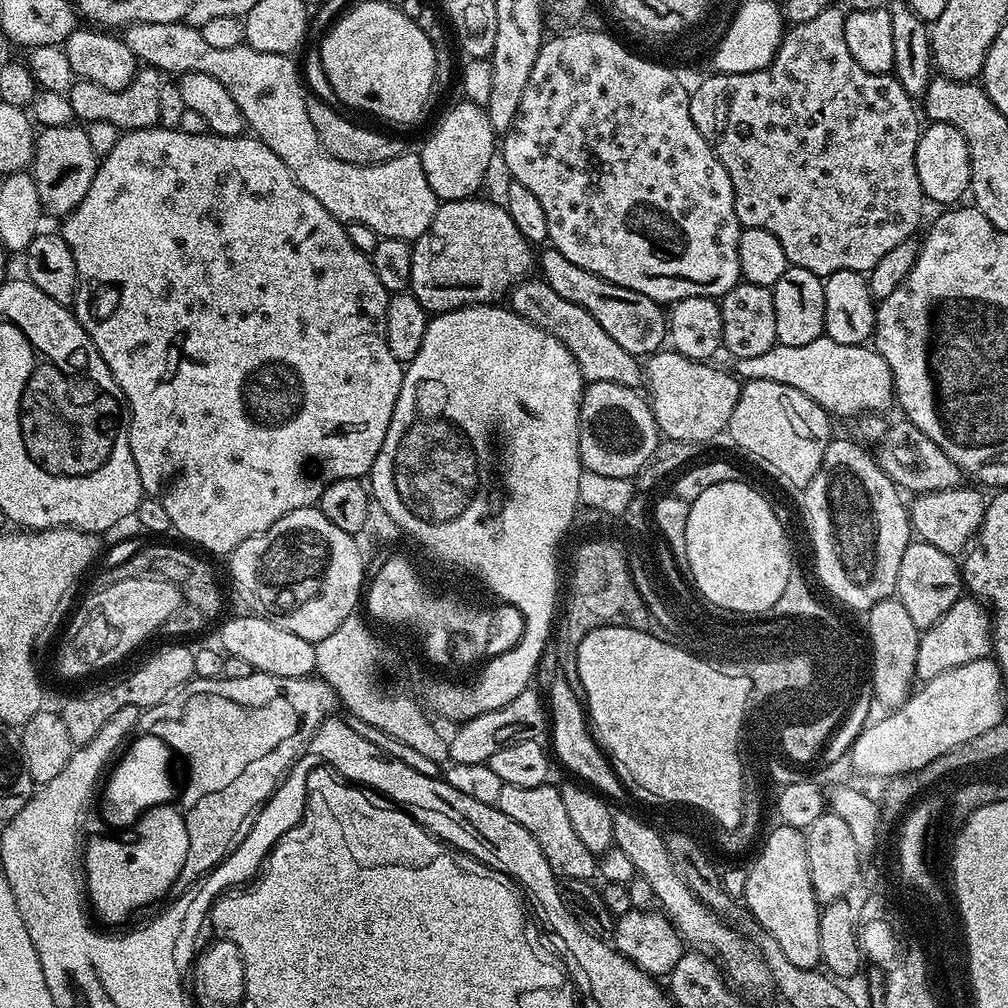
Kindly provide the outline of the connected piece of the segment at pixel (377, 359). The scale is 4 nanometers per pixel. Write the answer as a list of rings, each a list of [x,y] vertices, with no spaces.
[[[157,126],[157,127],[154,127],[154,128],[143,128],[143,129],[142,129],[142,130],[134,130],[134,131],[133,131],[133,132],[124,132],[124,133],[123,133],[123,134],[120,134],[120,135],[117,135],[117,136],[120,136],[120,137],[118,137],[118,138],[117,138],[117,140],[116,140],[116,145],[114,145],[114,146],[113,146],[113,148],[112,148],[112,149],[110,149],[110,150],[109,150],[109,152],[108,152],[108,153],[106,153],[106,154],[105,154],[105,156],[104,156],[104,153],[103,153],[103,156],[102,156],[102,159],[101,159],[101,160],[100,160],[100,161],[99,161],[99,163],[97,163],[97,166],[96,166],[96,173],[95,173],[95,174],[94,174],[94,182],[90,182],[90,190],[86,190],[86,198],[82,198],[82,202],[78,202],[78,206],[77,206],[77,207],[76,207],[76,208],[75,208],[75,210],[73,210],[73,211],[72,211],[72,213],[71,213],[71,214],[69,214],[69,215],[68,215],[68,216],[65,216],[65,217],[63,217],[63,220],[62,220],[62,223],[61,223],[61,224],[64,224],[64,225],[62,225],[62,226],[60,226],[60,225],[59,225],[59,228],[58,228],[58,231],[59,231],[59,234],[60,234],[60,236],[61,236],[61,238],[63,238],[63,239],[64,239],[64,241],[65,241],[65,242],[66,242],[66,246],[70,246],[70,254],[74,254],[74,262],[75,262],[75,263],[76,263],[76,298],[75,298],[75,301],[74,301],[74,315],[75,315],[75,317],[76,317],[76,321],[77,321],[77,322],[79,322],[79,324],[81,324],[81,326],[82,326],[82,327],[83,327],[83,328],[85,328],[85,329],[86,329],[86,331],[88,331],[88,333],[89,333],[89,334],[90,334],[90,338],[91,338],[91,339],[92,339],[92,341],[93,341],[93,342],[94,342],[94,346],[95,346],[95,347],[96,347],[96,349],[97,349],[97,350],[98,350],[98,354],[102,354],[102,358],[103,358],[103,359],[104,359],[104,361],[105,361],[105,362],[106,362],[106,366],[107,366],[107,367],[108,367],[108,369],[109,369],[109,370],[110,370],[110,374],[114,374],[114,378],[115,378],[115,379],[116,379],[116,381],[117,381],[117,382],[118,382],[118,386],[119,386],[119,387],[120,387],[120,389],[121,389],[121,390],[122,390],[122,394],[123,394],[123,395],[124,395],[124,401],[125,401],[125,402],[127,402],[127,404],[128,404],[128,441],[129,441],[129,442],[130,442],[130,454],[134,454],[134,466],[138,466],[138,474],[139,474],[139,475],[140,475],[140,481],[141,481],[141,482],[142,482],[142,486],[143,486],[143,487],[144,487],[144,490],[145,490],[145,493],[147,493],[147,495],[149,495],[149,496],[152,496],[152,497],[153,497],[153,498],[154,498],[154,499],[156,499],[156,500],[157,500],[157,501],[158,501],[158,502],[162,502],[162,507],[164,507],[164,508],[165,508],[165,509],[166,509],[166,514],[170,514],[170,522],[171,522],[171,523],[172,523],[172,526],[173,526],[173,529],[174,529],[174,532],[175,532],[175,535],[177,535],[177,534],[178,534],[178,535],[180,535],[180,536],[185,536],[185,538],[186,538],[186,539],[188,539],[188,540],[189,540],[189,542],[188,542],[188,541],[187,541],[187,543],[188,543],[188,544],[189,544],[189,545],[192,545],[192,544],[197,544],[197,546],[196,546],[196,545],[192,545],[192,546],[195,546],[195,547],[196,547],[196,548],[197,548],[197,549],[200,549],[200,548],[205,548],[205,550],[206,550],[206,551],[208,551],[208,552],[224,552],[224,553],[223,553],[223,554],[231,554],[231,552],[232,552],[232,551],[233,551],[233,550],[234,550],[234,549],[235,549],[235,548],[237,548],[237,547],[238,547],[238,545],[240,545],[240,544],[241,544],[241,543],[242,543],[242,542],[246,542],[246,538],[254,538],[254,534],[262,534],[262,533],[263,533],[263,532],[265,532],[265,531],[266,531],[266,530],[270,530],[270,526],[274,526],[274,522],[278,522],[278,518],[282,518],[282,517],[283,517],[283,516],[285,516],[285,515],[286,515],[286,514],[290,514],[290,513],[291,513],[291,512],[293,512],[293,511],[294,511],[294,510],[302,510],[302,509],[303,509],[303,508],[310,508],[310,507],[313,507],[313,505],[315,505],[315,504],[316,504],[316,503],[317,503],[317,501],[319,501],[319,499],[320,499],[320,495],[321,495],[321,494],[322,494],[322,490],[323,490],[323,489],[324,489],[324,488],[325,488],[325,486],[327,486],[327,484],[329,484],[329,483],[330,483],[330,482],[334,482],[334,481],[335,481],[335,480],[341,480],[341,479],[342,479],[342,478],[364,478],[364,477],[367,477],[367,476],[368,476],[368,475],[369,475],[369,473],[371,473],[371,470],[372,470],[372,467],[373,467],[373,466],[374,466],[374,462],[375,462],[375,461],[376,461],[376,459],[377,459],[377,458],[378,458],[378,450],[382,450],[382,442],[383,442],[383,441],[384,441],[384,439],[385,439],[385,438],[386,438],[386,430],[387,430],[387,429],[388,429],[388,427],[389,427],[389,426],[390,426],[390,418],[391,418],[391,417],[392,417],[392,415],[393,415],[393,414],[394,414],[394,406],[395,406],[395,405],[396,405],[396,403],[397,403],[397,402],[398,402],[398,394],[399,394],[399,393],[400,393],[400,391],[401,391],[401,390],[402,390],[402,382],[403,382],[403,381],[404,381],[404,370],[405,370],[405,365],[404,365],[404,364],[403,364],[403,363],[401,363],[401,361],[398,361],[398,360],[396,360],[396,359],[395,359],[395,358],[394,358],[394,354],[390,354],[390,346],[389,346],[389,345],[388,345],[388,343],[387,343],[387,342],[386,342],[386,306],[387,306],[387,305],[388,305],[388,297],[389,297],[389,295],[390,295],[390,294],[389,294],[389,293],[388,293],[388,292],[387,292],[387,290],[385,290],[385,289],[384,289],[384,287],[383,287],[383,286],[382,286],[382,282],[378,282],[378,274],[374,274],[374,270],[373,270],[373,269],[372,269],[372,262],[371,262],[371,259],[370,259],[370,256],[369,256],[369,253],[367,253],[367,252],[363,252],[363,251],[362,251],[362,250],[358,250],[358,246],[354,246],[354,242],[350,242],[350,238],[349,238],[349,237],[348,237],[348,230],[347,230],[347,227],[345,227],[345,225],[344,225],[344,224],[343,224],[343,223],[341,223],[341,221],[338,221],[338,220],[336,220],[336,219],[334,219],[334,217],[333,217],[333,216],[332,216],[332,215],[331,215],[331,214],[330,214],[330,210],[326,210],[326,206],[322,206],[322,202],[318,202],[318,198],[314,198],[314,194],[310,194],[310,193],[309,193],[309,192],[307,192],[307,191],[306,191],[306,190],[302,190],[302,186],[298,186],[298,182],[297,182],[297,181],[296,181],[296,180],[295,180],[295,178],[294,178],[294,177],[293,177],[293,176],[292,176],[292,175],[291,175],[291,174],[290,174],[290,170],[286,170],[286,162],[282,162],[282,158],[278,158],[278,154],[274,154],[274,150],[270,150],[270,146],[266,146],[266,145],[265,145],[265,144],[264,144],[264,143],[263,143],[263,142],[262,142],[262,141],[261,141],[261,140],[259,140],[259,139],[258,139],[258,138],[257,138],[257,137],[256,137],[256,136],[255,136],[255,135],[252,135],[252,134],[241,134],[241,135],[239,135],[239,136],[217,136],[217,135],[215,135],[215,134],[213,134],[213,133],[211,133],[211,132],[209,132],[209,131],[207,131],[207,130],[201,130],[201,132],[184,132],[184,131],[185,131],[185,130],[181,130],[181,129],[180,129],[180,128],[162,128],[162,127],[159,127],[159,126]]]

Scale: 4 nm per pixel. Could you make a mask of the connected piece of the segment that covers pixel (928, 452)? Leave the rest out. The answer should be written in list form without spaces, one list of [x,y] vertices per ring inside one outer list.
[[[907,418],[889,423],[888,432],[875,445],[874,455],[880,469],[891,478],[893,484],[905,493],[937,492],[961,487],[962,473],[952,459],[938,446],[938,442],[930,442],[918,426],[914,426]]]

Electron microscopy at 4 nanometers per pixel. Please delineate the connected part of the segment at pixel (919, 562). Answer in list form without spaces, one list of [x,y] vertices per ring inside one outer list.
[[[916,538],[906,546],[902,554],[902,563],[898,566],[898,582],[895,599],[906,606],[906,614],[910,614],[914,626],[921,630],[934,626],[950,606],[962,595],[962,568],[957,557],[938,550],[938,546],[930,546],[925,540]]]

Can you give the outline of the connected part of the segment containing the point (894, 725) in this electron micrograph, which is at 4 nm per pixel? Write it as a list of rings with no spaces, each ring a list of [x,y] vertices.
[[[995,659],[966,662],[966,666],[946,670],[938,678],[923,681],[905,704],[891,709],[877,724],[865,726],[852,744],[852,764],[864,776],[891,778],[917,771],[960,743],[999,729],[1004,716],[1004,692],[1006,686],[1000,680]]]

